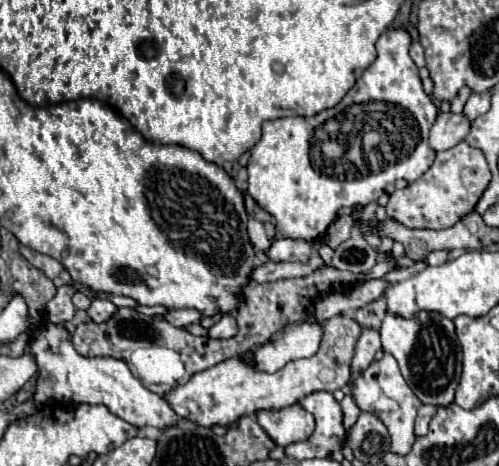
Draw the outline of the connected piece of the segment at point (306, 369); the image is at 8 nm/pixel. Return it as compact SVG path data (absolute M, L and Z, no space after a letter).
M336 316L324 322L324 342L320 344L318 354L312 358L288 362L288 366L284 366L276 374L256 374L252 366L248 366L248 362L230 358L228 362L220 362L208 370L196 372L186 384L166 392L164 400L180 418L204 428L230 426L242 416L252 416L260 410L282 410L312 392L334 392L338 388L344 388L350 380L350 360L354 356L358 336L360 326L354 320Z

